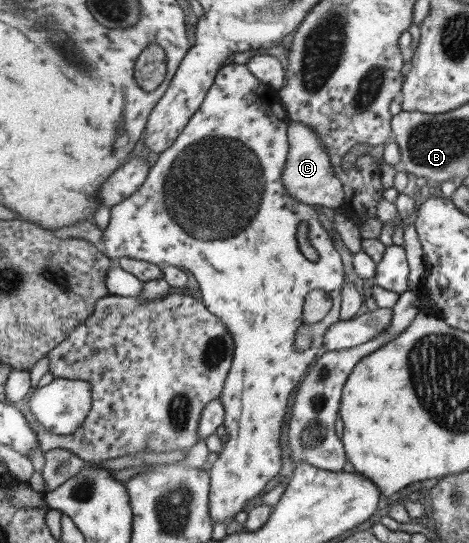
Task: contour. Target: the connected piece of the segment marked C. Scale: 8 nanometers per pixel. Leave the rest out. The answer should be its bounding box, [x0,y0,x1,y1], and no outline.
[281,122,343,209]

